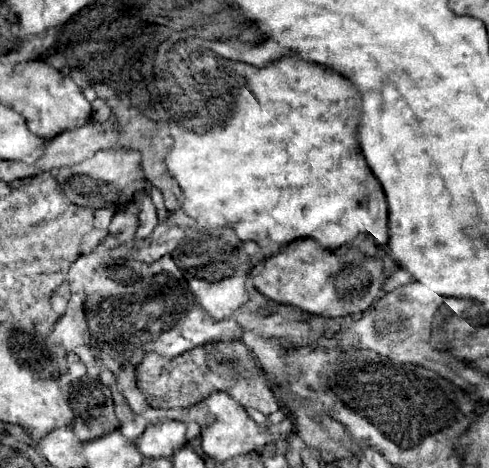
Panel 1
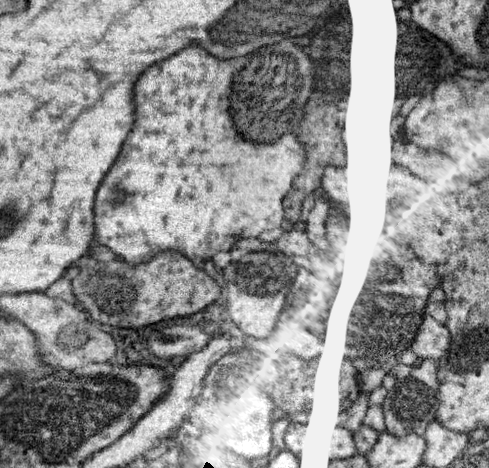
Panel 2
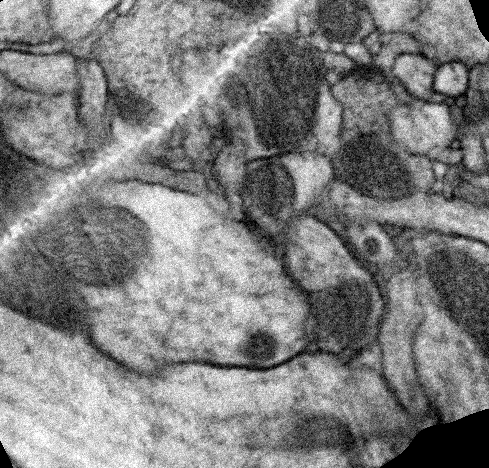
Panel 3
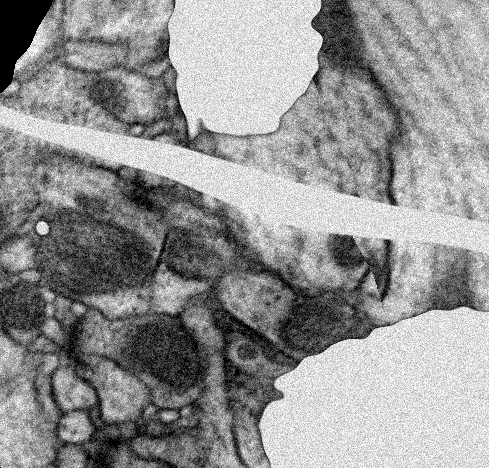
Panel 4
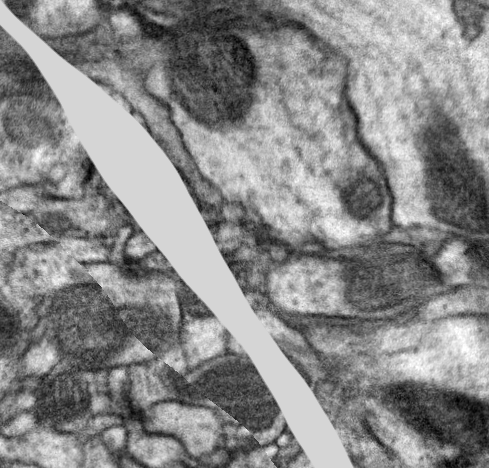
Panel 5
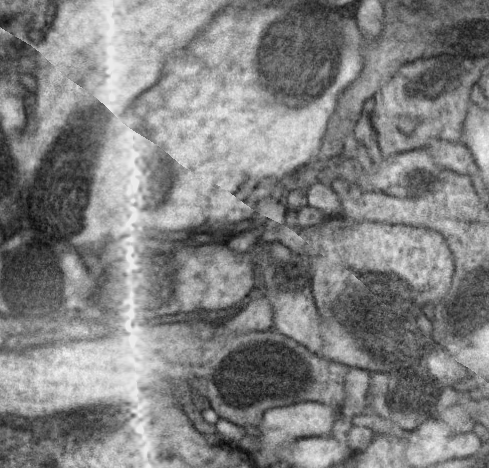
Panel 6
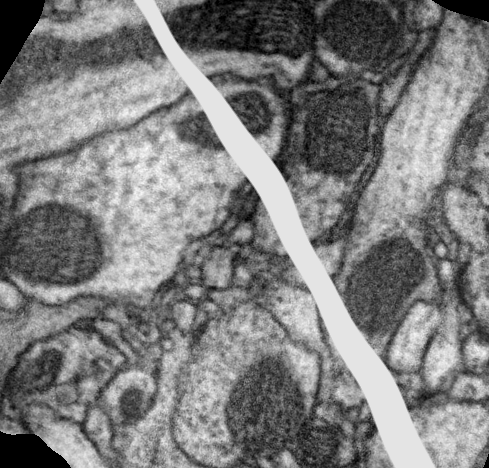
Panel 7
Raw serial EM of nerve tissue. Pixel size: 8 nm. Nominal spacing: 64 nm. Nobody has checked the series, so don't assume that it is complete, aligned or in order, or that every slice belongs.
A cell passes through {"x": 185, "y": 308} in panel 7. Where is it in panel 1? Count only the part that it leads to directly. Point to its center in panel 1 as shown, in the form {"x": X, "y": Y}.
{"x": 123, "y": 226}

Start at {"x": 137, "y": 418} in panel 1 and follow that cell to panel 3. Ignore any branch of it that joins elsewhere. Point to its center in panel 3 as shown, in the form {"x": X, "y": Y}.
{"x": 402, "y": 41}

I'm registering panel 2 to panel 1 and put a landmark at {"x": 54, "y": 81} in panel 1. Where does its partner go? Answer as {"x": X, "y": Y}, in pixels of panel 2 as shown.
{"x": 442, "y": 97}

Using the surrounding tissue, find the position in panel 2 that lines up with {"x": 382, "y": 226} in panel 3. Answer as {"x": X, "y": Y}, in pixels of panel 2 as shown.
{"x": 176, "y": 357}

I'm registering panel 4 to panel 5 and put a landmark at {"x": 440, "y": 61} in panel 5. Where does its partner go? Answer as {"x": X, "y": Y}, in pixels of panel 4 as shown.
{"x": 481, "y": 166}

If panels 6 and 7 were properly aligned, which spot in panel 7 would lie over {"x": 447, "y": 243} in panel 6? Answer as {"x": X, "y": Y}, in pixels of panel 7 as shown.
{"x": 181, "y": 449}

